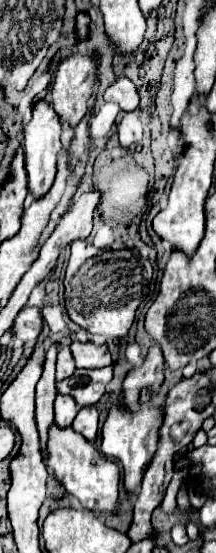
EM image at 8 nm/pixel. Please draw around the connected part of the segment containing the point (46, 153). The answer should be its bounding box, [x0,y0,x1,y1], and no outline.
[24,98,62,198]

